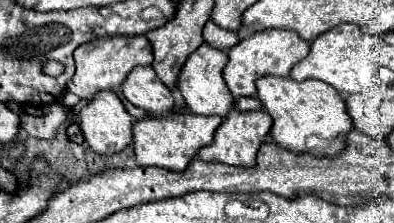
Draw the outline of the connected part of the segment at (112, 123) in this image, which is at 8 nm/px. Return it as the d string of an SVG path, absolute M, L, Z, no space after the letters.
M99 91L79 113L87 145L99 155L113 155L133 141L131 117L113 91Z

